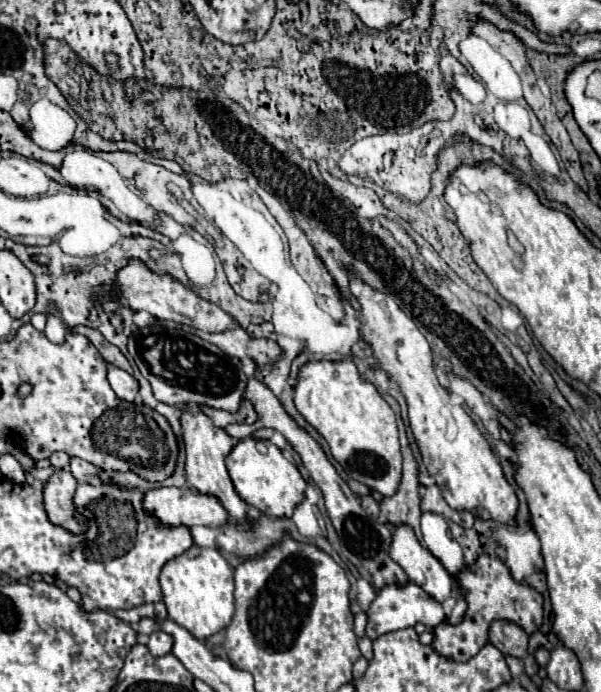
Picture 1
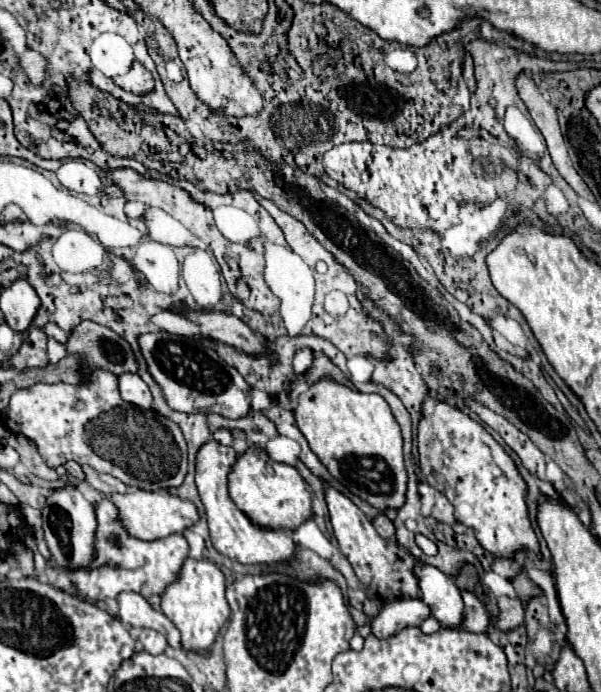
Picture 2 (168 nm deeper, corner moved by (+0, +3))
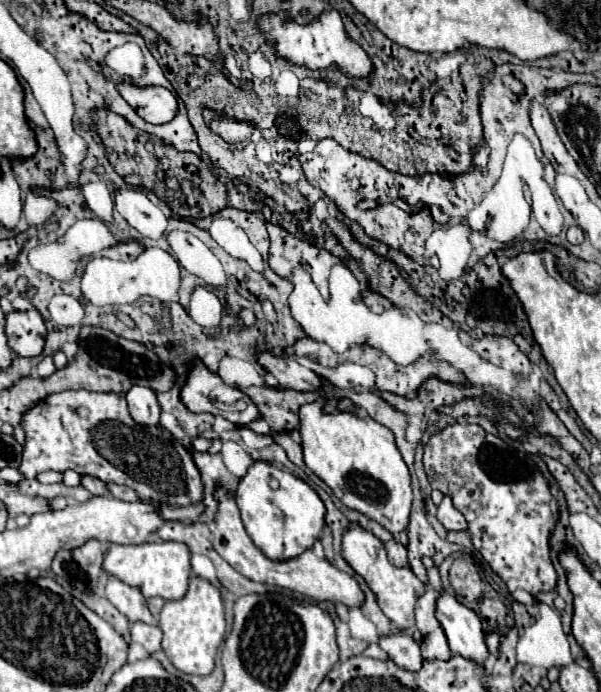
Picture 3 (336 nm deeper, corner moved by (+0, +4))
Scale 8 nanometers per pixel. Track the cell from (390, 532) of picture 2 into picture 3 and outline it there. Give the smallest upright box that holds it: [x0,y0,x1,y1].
[385,538,407,564]

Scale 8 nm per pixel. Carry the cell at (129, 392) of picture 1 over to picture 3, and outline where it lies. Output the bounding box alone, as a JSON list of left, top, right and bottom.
[127,384,161,424]

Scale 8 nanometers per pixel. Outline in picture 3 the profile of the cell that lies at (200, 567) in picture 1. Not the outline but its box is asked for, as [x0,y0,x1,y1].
[159,576,225,674]

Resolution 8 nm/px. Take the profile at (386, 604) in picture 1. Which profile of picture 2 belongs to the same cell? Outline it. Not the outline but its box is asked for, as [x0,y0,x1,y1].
[371,599,431,639]

